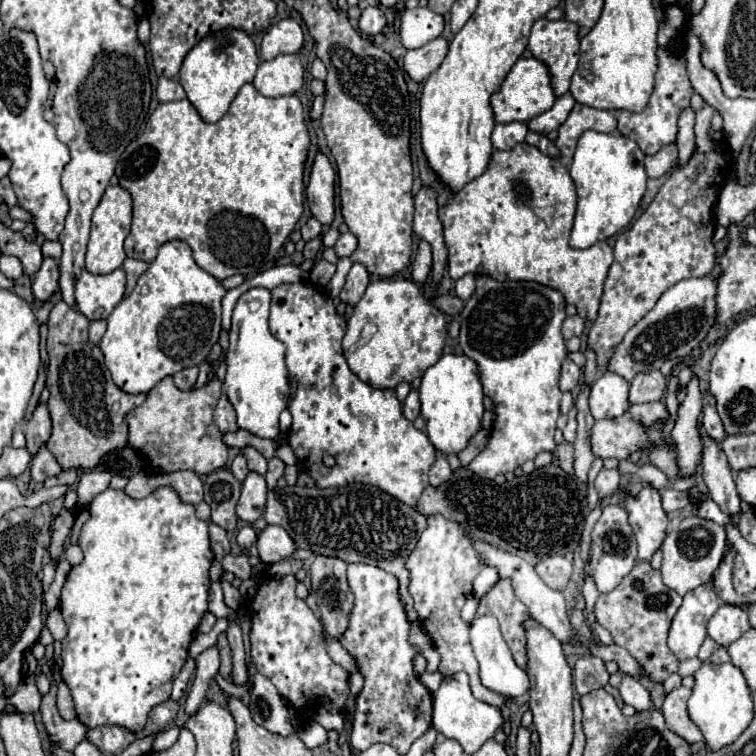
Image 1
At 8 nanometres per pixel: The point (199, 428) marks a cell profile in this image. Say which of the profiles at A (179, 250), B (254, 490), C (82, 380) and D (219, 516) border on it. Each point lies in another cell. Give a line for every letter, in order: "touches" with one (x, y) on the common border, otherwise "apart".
A: touches (158, 381)
B: apart
C: touches (130, 411)
D: touches (215, 470)

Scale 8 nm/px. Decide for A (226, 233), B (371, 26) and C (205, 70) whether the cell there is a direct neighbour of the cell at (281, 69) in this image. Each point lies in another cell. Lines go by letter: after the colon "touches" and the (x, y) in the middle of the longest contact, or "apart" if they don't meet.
A: touches (269, 96)
B: apart
C: touches (256, 71)

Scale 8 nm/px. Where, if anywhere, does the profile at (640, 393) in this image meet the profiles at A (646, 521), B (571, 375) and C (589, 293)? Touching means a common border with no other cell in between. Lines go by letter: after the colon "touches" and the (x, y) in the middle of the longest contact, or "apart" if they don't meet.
A: apart
B: apart
C: apart

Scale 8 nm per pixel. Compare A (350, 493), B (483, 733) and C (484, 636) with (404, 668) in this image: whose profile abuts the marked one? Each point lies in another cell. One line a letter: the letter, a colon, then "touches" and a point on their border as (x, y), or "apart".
A: touches (397, 581)
B: touches (432, 709)
C: apart

